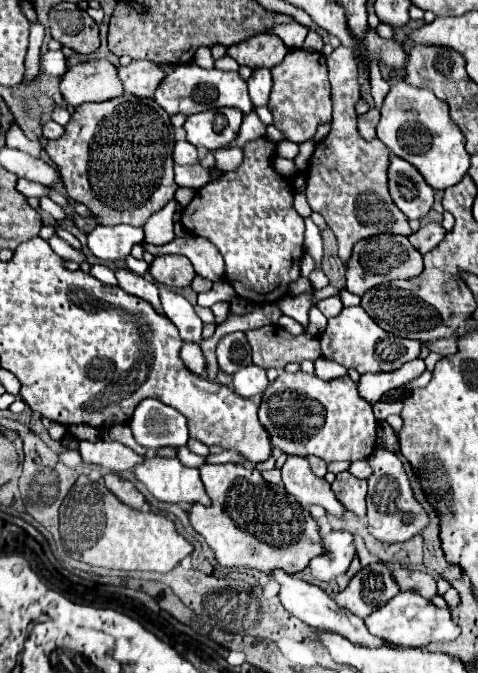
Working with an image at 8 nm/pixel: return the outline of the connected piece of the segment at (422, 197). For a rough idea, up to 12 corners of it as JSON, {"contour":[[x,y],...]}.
{"contour":[[391,156],[389,192],[409,218],[433,206],[433,188],[409,162]]}

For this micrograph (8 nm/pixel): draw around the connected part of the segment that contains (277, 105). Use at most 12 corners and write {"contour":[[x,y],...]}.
{"contour":[[289,50],[269,110],[291,140],[331,122],[327,62]]}

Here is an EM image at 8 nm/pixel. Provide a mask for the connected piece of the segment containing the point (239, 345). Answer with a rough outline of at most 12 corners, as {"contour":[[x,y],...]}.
{"contour":[[243,332],[217,344],[219,368],[235,374],[251,364],[251,348]]}

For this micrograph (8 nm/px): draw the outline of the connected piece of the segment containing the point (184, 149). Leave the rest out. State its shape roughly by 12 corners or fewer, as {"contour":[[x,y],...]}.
{"contour":[[187,140],[175,142],[175,164],[195,164],[197,148]]}

